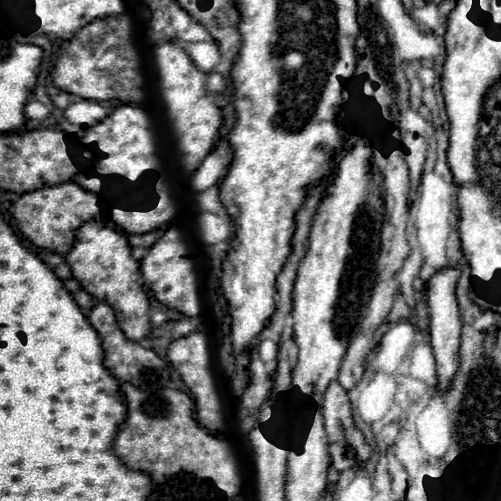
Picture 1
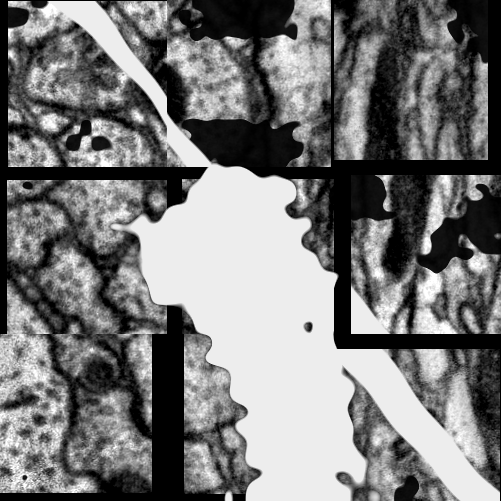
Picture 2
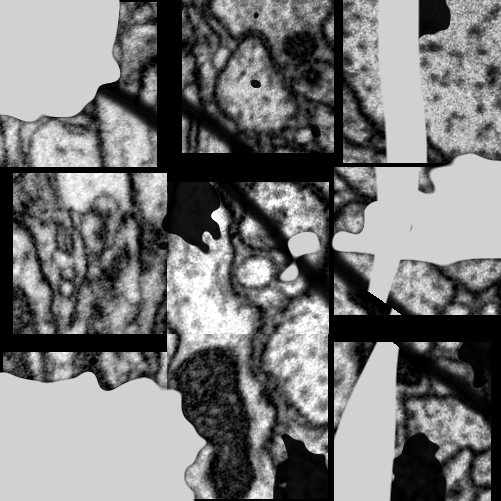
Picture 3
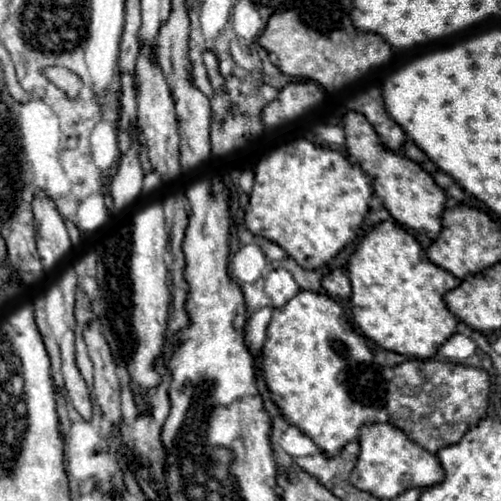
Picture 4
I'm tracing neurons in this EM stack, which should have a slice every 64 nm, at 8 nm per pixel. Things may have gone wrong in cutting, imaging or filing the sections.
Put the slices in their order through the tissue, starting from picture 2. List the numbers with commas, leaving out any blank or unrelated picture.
2, 4, 1, 3

